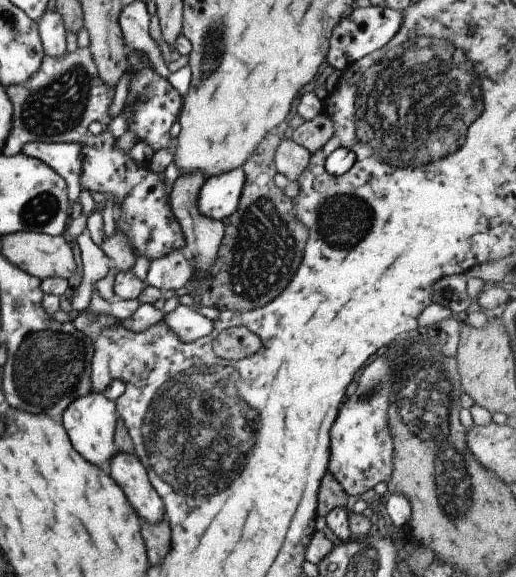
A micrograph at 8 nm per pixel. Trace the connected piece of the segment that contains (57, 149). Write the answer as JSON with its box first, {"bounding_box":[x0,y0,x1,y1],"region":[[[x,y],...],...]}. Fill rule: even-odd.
{"bounding_box":[20,142,80,208],"region":[[[27,142],[20,153],[41,160],[49,166],[66,183],[67,199],[71,208],[78,208],[80,188],[80,143],[59,142],[44,143]]]}

